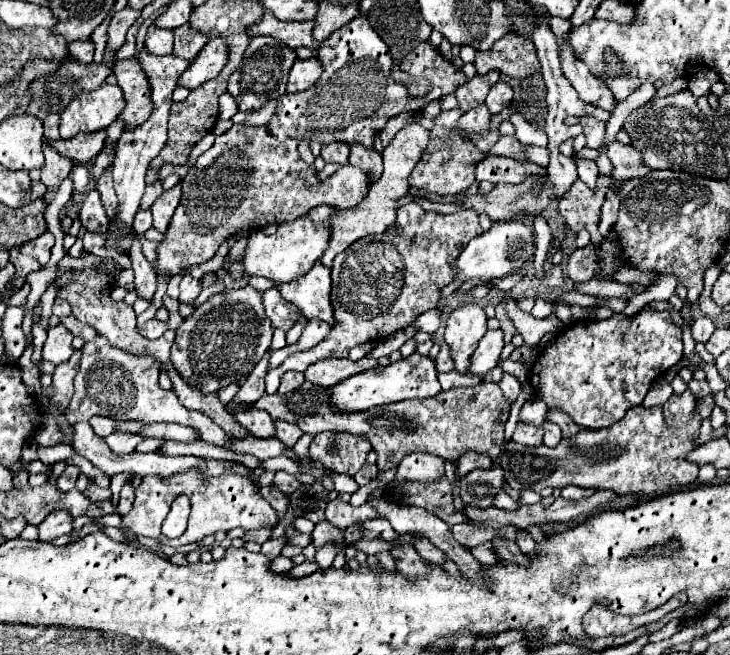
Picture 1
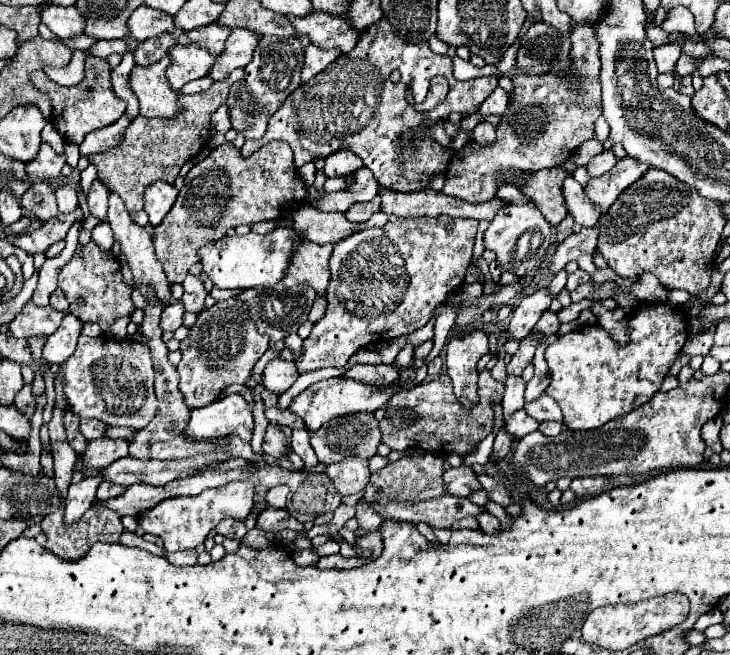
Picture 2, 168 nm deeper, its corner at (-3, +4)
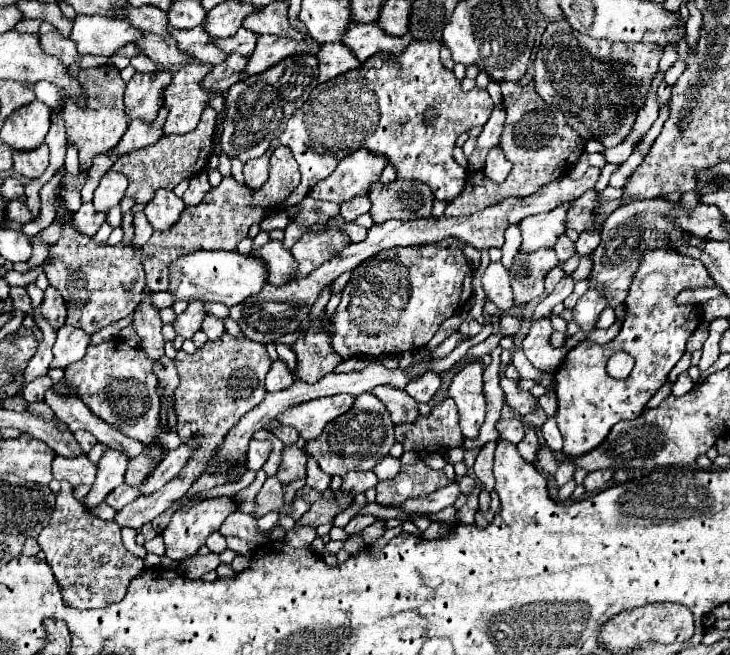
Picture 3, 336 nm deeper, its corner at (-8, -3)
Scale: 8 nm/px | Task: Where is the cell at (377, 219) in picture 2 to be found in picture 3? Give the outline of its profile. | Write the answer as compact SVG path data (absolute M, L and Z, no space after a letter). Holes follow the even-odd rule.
M270 241L262 249L252 249L252 255L262 257L268 265L268 283L280 287L292 281L292 273L296 273L296 261L292 259L292 253L284 249L282 241Z

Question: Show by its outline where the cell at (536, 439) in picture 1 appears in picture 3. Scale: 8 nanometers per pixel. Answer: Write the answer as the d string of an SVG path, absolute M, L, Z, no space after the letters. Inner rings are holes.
M500 419L496 423L496 429L498 429L502 439L506 439L506 441L510 441L514 445L524 439L524 425L518 419Z

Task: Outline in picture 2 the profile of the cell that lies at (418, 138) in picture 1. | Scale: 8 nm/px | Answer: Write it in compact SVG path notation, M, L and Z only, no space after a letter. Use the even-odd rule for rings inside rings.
M309 202L301 204L299 210L293 214L295 220L295 230L299 230L299 234L315 244L335 244L343 238L347 238L349 234L353 234L355 226L353 222L349 222L345 218L345 214L339 212L319 212L317 208L313 208Z

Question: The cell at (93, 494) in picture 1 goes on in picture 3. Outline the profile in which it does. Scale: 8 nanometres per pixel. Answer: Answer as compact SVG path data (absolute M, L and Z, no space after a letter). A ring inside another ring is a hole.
M122 483L120 487L116 487L116 489L106 497L106 503L108 503L110 507L114 507L116 511L120 511L124 505L128 505L130 501L134 501L138 495L140 495L138 487L130 487L130 485Z

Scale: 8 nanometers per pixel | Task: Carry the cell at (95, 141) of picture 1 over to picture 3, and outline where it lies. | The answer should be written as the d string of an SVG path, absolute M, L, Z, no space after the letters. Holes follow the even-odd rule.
M162 107L156 121L152 123L146 123L146 121L130 121L128 125L128 131L122 135L120 143L116 145L116 149L110 149L110 155L128 155L136 149L142 149L142 147L148 147L148 145L154 145L160 137L162 137L162 123L168 115L168 109Z

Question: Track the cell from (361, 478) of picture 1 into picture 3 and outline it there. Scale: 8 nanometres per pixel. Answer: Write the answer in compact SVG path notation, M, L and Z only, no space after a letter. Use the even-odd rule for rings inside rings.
M386 455L386 457L384 457L372 471L376 473L376 477L378 477L380 481L382 481L382 479L396 477L396 473L400 471L400 461L394 459L394 457L390 457L390 455Z

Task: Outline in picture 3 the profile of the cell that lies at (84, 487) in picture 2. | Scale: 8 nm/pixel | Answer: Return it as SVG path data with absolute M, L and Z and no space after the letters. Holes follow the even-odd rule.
M108 449L102 459L98 461L98 475L96 481L92 483L90 493L82 499L86 507L96 507L100 505L110 491L114 491L120 483L124 483L124 473L126 473L126 463L128 457L120 451Z

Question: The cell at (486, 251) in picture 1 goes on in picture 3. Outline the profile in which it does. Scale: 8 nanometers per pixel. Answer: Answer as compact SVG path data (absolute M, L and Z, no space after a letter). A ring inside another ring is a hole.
M558 205L556 209L540 215L524 217L518 227L522 231L522 245L518 253L534 253L536 249L552 249L556 239L564 233L568 205Z

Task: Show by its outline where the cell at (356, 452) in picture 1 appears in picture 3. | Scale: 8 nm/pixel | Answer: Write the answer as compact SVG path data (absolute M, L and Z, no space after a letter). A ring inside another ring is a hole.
M362 393L360 397L356 397L356 403L354 403L354 407L348 411L348 413L344 413L342 417L338 417L336 421L330 421L326 427L324 427L324 431L322 431L322 435L318 437L318 439L312 439L312 441L308 441L306 443L306 451L312 455L312 457L316 457L316 461L318 461L318 465L320 465L320 469L324 471L324 473L328 473L328 475L344 475L346 471L370 471L380 459L384 459L384 455L388 455L388 451L390 451L390 447L394 445L396 441L394 441L394 425L392 425L392 421L390 421L390 415L388 415L388 411L384 409L384 405L382 405L382 401L378 401L372 393Z

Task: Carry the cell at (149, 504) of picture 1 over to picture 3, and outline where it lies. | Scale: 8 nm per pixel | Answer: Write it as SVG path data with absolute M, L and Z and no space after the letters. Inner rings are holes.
M230 497L206 499L206 501L200 501L196 505L186 505L186 507L178 509L170 519L170 525L162 531L162 537L164 537L164 543L166 543L166 555L172 561L182 561L186 557L196 555L198 549L206 543L206 539L212 533L216 533L220 529L220 525L224 523L224 519L236 509L238 509L238 505Z

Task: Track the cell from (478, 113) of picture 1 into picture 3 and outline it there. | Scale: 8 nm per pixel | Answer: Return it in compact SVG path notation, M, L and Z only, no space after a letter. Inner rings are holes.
M498 145L498 147L492 147L492 149L488 151L488 157L486 157L484 173L486 173L492 181L502 183L502 181L508 177L510 169L512 169L512 163L508 163L508 159L504 157L500 145Z

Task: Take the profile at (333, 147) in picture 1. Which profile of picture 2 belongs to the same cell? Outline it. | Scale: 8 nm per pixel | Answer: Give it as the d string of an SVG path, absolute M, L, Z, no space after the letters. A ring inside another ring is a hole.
M339 150L339 152L325 158L323 172L327 178L339 178L339 176L353 174L361 166L363 166L363 162L357 154L353 154L351 150Z

